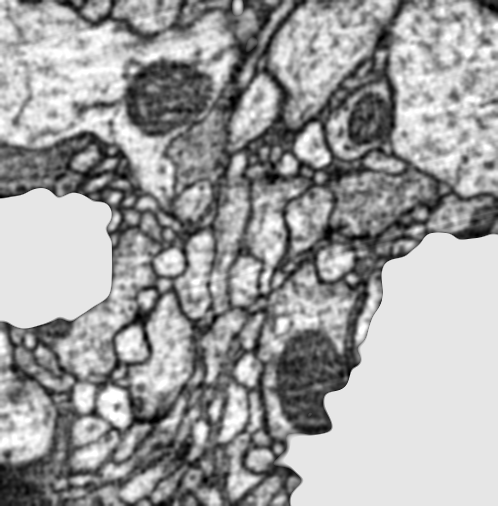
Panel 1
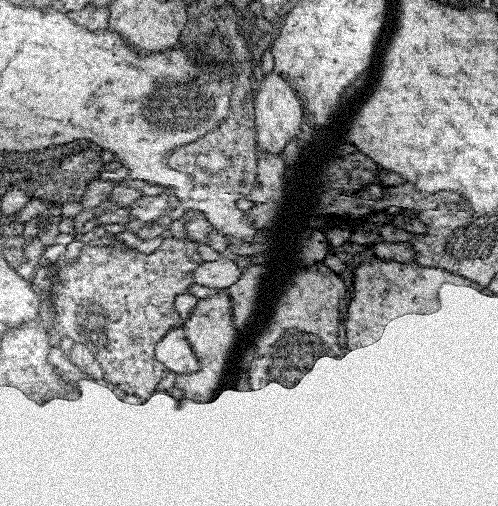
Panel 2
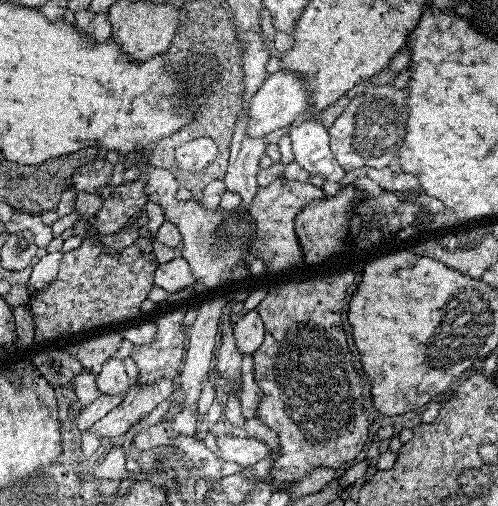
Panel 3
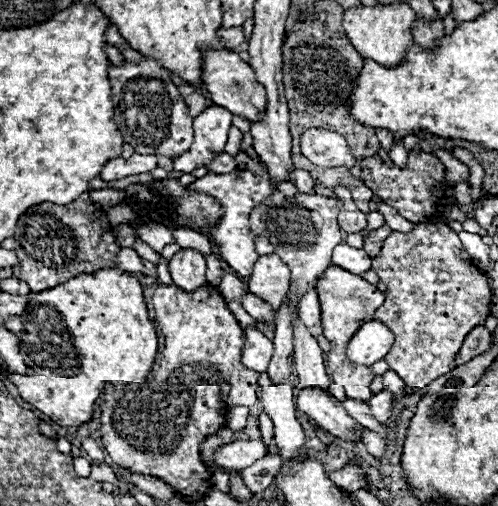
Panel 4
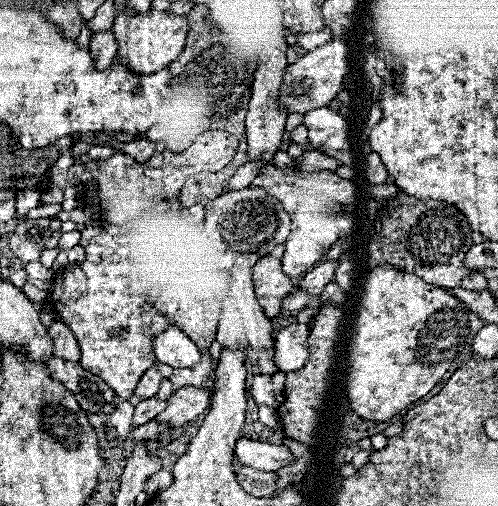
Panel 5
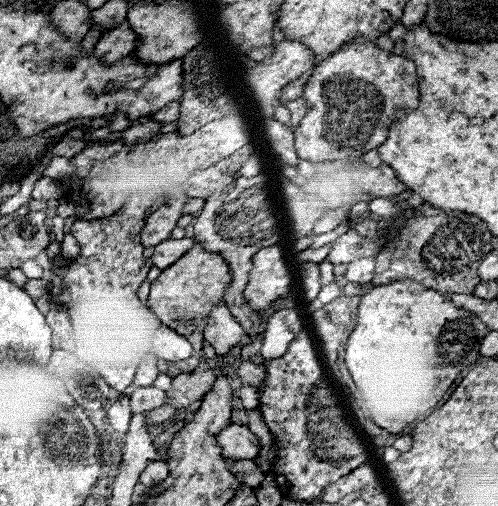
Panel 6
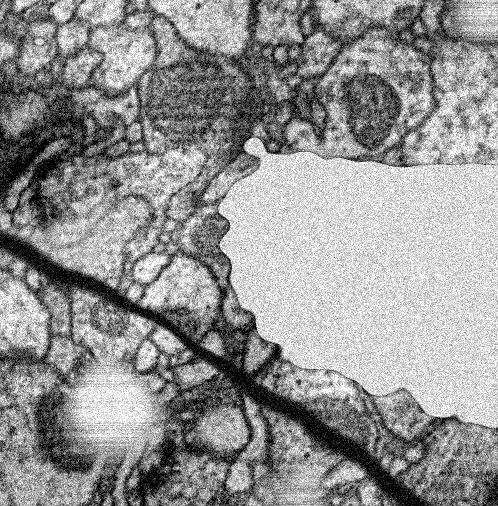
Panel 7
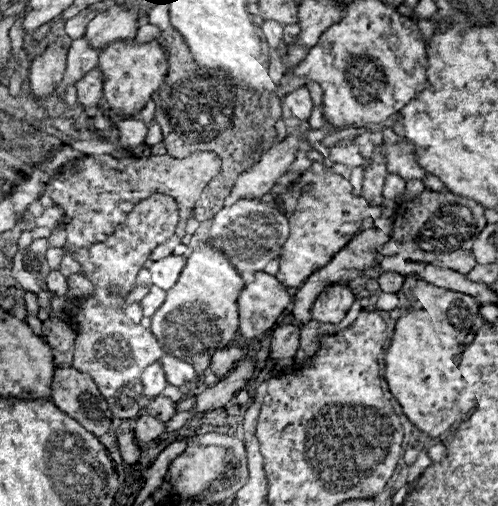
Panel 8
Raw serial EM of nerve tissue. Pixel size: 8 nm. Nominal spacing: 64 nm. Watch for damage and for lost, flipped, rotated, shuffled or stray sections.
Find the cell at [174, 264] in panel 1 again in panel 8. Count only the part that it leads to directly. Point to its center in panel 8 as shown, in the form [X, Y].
[165, 274]

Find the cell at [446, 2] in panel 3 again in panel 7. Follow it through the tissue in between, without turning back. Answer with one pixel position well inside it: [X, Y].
[433, 9]

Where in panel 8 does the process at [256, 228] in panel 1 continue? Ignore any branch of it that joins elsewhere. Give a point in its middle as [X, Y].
[324, 214]

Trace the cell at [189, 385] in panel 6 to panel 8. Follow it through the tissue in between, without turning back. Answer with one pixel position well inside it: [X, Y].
[215, 397]

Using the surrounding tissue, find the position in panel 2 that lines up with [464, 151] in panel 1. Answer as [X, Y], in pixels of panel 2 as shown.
[426, 142]

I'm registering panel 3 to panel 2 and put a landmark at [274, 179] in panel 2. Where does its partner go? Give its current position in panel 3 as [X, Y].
[246, 168]

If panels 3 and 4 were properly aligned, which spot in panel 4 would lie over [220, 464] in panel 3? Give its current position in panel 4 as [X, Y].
[254, 471]

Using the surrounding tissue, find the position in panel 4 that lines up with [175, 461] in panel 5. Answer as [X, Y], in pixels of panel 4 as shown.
[325, 457]

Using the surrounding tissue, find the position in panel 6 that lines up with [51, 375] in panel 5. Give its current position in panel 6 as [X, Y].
[46, 368]

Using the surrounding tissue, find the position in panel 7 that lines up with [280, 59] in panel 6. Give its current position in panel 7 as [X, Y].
[306, 55]

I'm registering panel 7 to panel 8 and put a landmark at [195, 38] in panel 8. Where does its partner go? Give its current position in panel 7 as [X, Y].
[179, 28]

